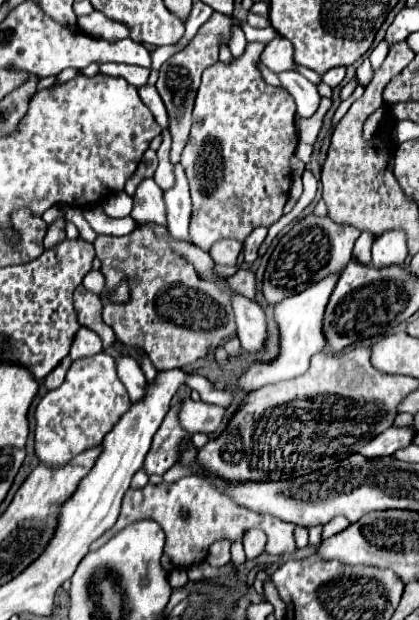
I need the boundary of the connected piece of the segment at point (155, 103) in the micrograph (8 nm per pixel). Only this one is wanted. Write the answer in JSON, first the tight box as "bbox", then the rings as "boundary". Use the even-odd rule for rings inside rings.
{"bbox":[139,85,169,129],"boundary":[[[143,85],[143,87],[139,89],[139,95],[141,95],[143,103],[145,103],[145,105],[151,109],[151,113],[155,115],[157,123],[159,123],[163,129],[167,129],[169,117],[167,117],[167,109],[163,107],[163,101],[159,99],[157,89],[155,89],[155,87],[151,87],[151,85]]]}

